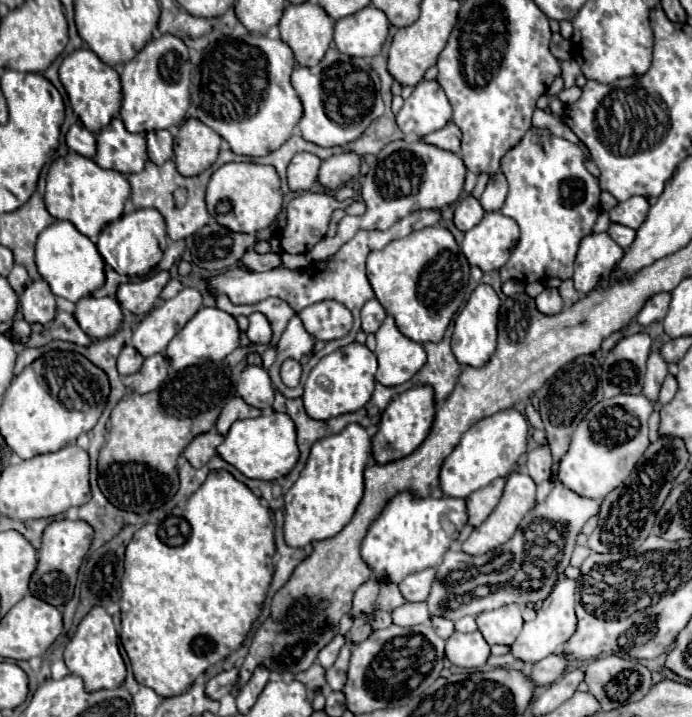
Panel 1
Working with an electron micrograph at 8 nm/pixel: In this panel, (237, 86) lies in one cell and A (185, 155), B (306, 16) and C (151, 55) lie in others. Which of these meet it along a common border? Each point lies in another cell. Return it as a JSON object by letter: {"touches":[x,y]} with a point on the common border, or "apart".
{"A":{"touches":[211,128]},"B":{"touches":[289,48]},"C":{"touches":[191,84]}}

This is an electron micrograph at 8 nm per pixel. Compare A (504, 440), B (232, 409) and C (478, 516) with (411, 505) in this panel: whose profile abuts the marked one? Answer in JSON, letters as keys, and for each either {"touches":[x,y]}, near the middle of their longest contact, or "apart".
{"A":{"touches":[450,497]},"B":"apart","C":{"touches":[465,512]}}

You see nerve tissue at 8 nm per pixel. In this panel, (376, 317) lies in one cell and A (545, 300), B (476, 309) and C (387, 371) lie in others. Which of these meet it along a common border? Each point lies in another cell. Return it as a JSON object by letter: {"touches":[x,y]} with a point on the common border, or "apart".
{"A":"apart","B":"apart","C":{"touches":[380,324]}}

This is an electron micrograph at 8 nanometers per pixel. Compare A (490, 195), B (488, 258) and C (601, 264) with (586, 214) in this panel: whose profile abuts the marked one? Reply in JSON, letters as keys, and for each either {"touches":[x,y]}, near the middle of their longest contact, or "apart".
{"A":{"touches":[507,191]},"B":{"touches":[519,235]},"C":{"touches":[576,252]}}

